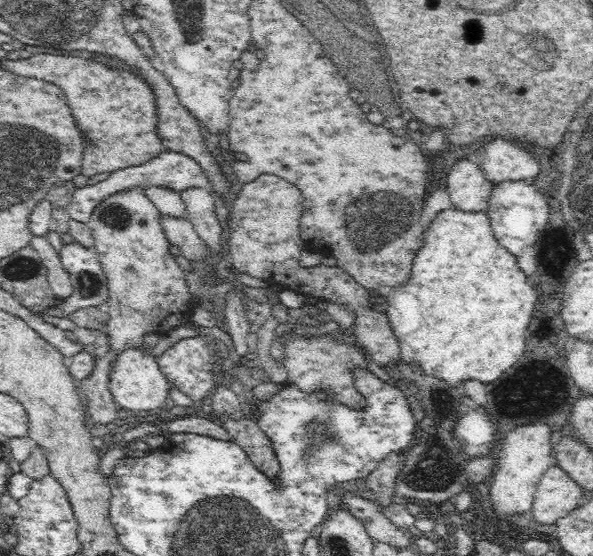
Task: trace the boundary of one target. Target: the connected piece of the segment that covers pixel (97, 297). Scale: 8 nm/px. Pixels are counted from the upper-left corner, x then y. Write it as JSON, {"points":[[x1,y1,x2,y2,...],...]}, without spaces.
{"points":[[75,242,64,245,59,254,63,269,71,279,71,294,46,313,57,318,69,318,79,307,100,305,108,299,108,279,100,266,96,250]]}

